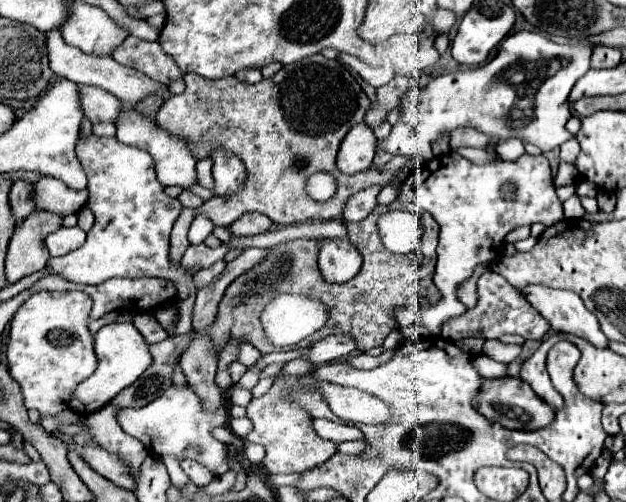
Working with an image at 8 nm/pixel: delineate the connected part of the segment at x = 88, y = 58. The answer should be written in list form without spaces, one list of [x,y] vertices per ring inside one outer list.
[[[53,30],[51,34],[45,34],[45,42],[47,42],[47,58],[49,58],[49,68],[61,76],[61,78],[67,78],[75,84],[85,84],[85,86],[97,86],[97,88],[103,88],[111,94],[115,94],[123,104],[133,104],[149,94],[157,94],[157,92],[165,92],[167,88],[151,78],[147,78],[145,74],[133,70],[133,68],[127,68],[127,66],[121,66],[117,64],[115,60],[111,60],[109,56],[95,56],[95,54],[85,54],[81,52],[79,48],[67,44],[61,36],[59,30]]]

